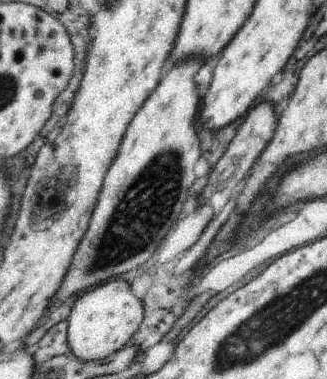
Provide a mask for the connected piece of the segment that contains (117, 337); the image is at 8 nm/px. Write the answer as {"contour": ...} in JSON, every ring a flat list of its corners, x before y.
{"contour":[[117,278,107,281,98,287,87,290,77,301,69,313,67,322,67,344,83,362,105,359,120,348,124,348,139,329,143,319,142,300,136,299,132,293,131,283]]}

